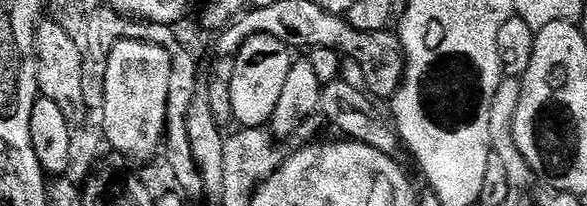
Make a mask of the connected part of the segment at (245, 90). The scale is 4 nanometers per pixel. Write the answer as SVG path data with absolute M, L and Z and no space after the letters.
M249 36L233 57L234 69L228 76L231 90L233 119L245 128L261 128L273 117L276 102L280 102L280 90L288 82L288 70L292 63L291 49L271 36Z

